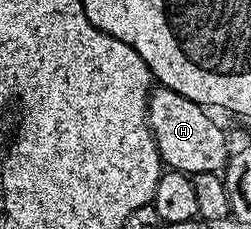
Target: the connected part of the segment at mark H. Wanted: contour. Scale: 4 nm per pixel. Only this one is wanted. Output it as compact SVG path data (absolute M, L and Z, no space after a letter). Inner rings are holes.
M163 86L153 87L148 97L148 125L160 151L165 169L187 172L197 176L203 172L223 173L228 162L228 136L216 125L216 120L205 105Z

